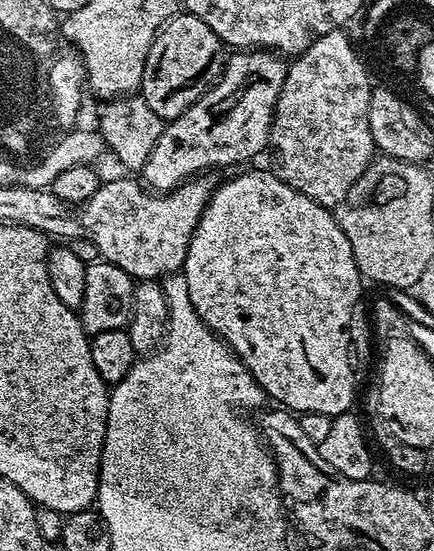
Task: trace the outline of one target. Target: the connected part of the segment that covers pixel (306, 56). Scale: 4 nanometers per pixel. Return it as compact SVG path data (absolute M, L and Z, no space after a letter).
M343 28L323 33L306 52L289 64L288 74L278 95L272 116L272 130L268 132L272 165L276 176L282 178L294 191L306 195L325 207L335 207L354 187L354 183L374 160L374 146L370 135L368 108L374 85L366 81L361 54L352 46Z

